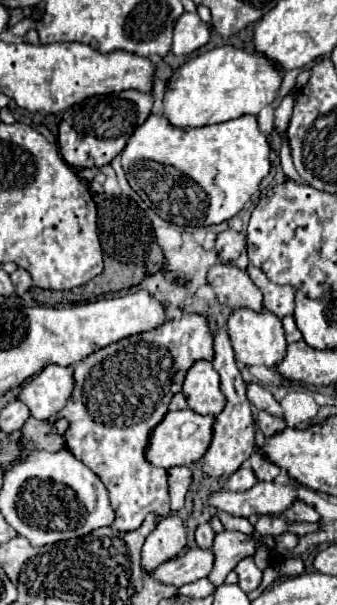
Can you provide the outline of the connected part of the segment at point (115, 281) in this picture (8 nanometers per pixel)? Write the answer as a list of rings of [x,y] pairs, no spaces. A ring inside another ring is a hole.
[[[94,194],[94,200],[98,204],[98,232],[100,232],[100,244],[104,252],[104,272],[90,280],[88,284],[80,288],[72,288],[68,292],[54,292],[54,290],[42,290],[32,288],[30,294],[38,304],[72,304],[72,302],[86,302],[88,298],[96,298],[108,292],[120,292],[124,288],[136,286],[144,280],[144,276],[154,274],[160,270],[164,262],[164,254],[160,246],[156,244],[156,236],[152,232],[150,220],[146,216],[146,206],[142,200],[132,198],[124,200],[124,196],[108,196],[108,194]]]

